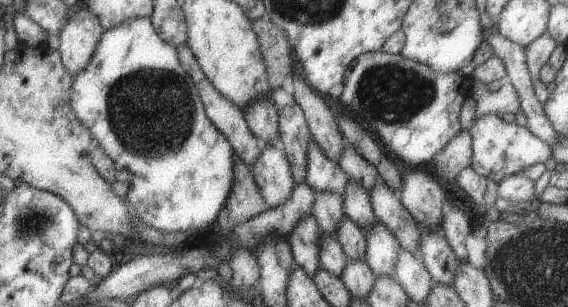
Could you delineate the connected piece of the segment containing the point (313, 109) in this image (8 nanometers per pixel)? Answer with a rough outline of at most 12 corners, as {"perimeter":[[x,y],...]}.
{"perimeter":[[292,76],[310,137],[337,162],[345,140],[325,96]]}

